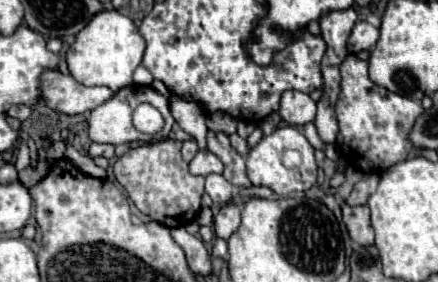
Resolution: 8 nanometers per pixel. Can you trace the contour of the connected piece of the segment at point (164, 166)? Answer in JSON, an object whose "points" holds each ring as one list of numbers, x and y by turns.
{"points":[[166,138,160,142,130,148,114,164,114,176,124,186,136,208,142,214,150,216,154,222,160,222,168,228,186,226,196,220,200,212,200,198,204,192,204,178,192,176,188,172,188,164,182,160,180,148,180,140]]}

